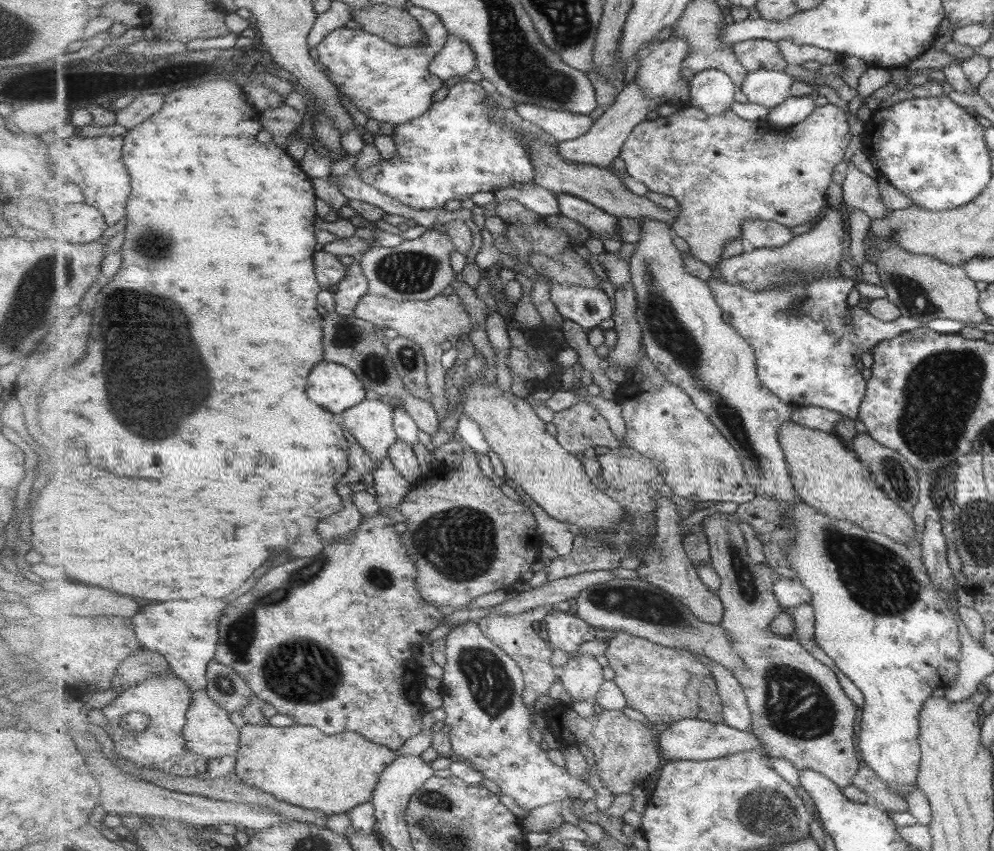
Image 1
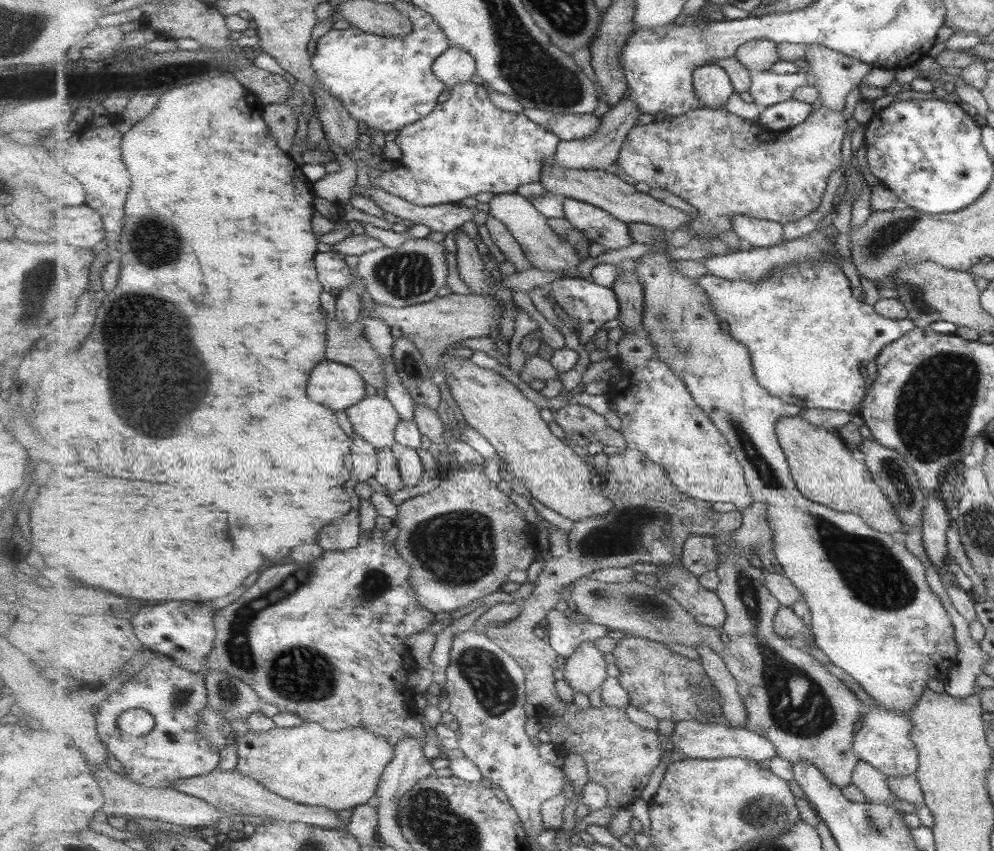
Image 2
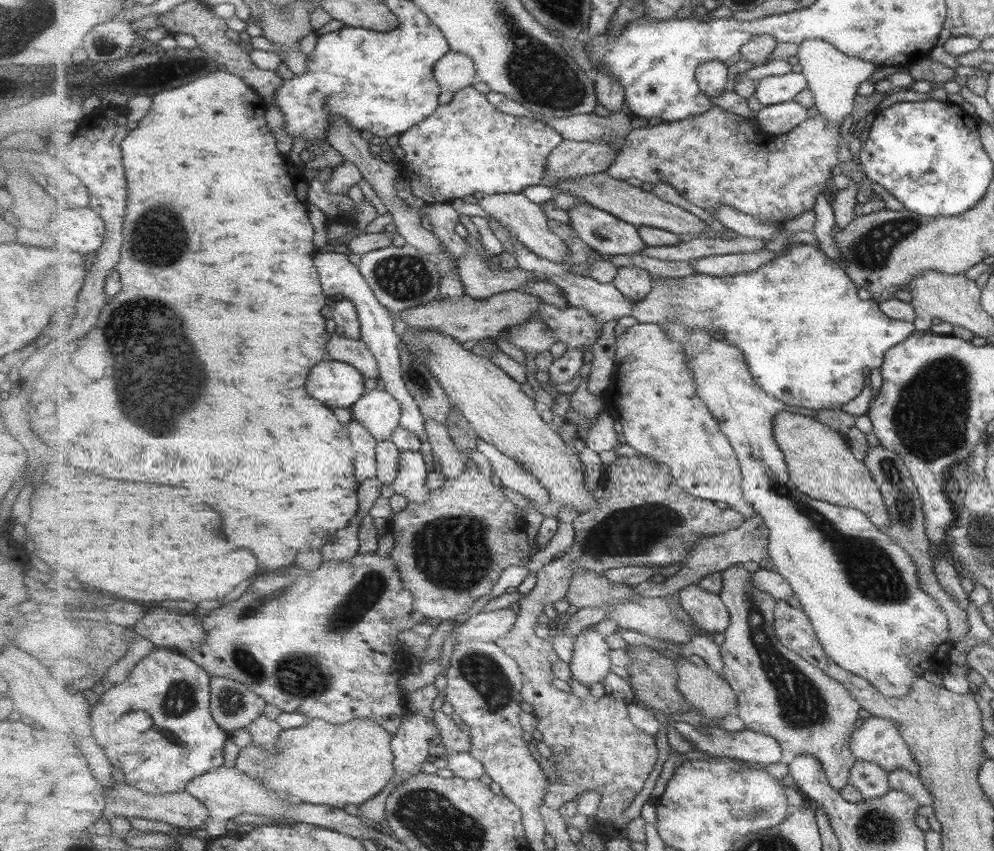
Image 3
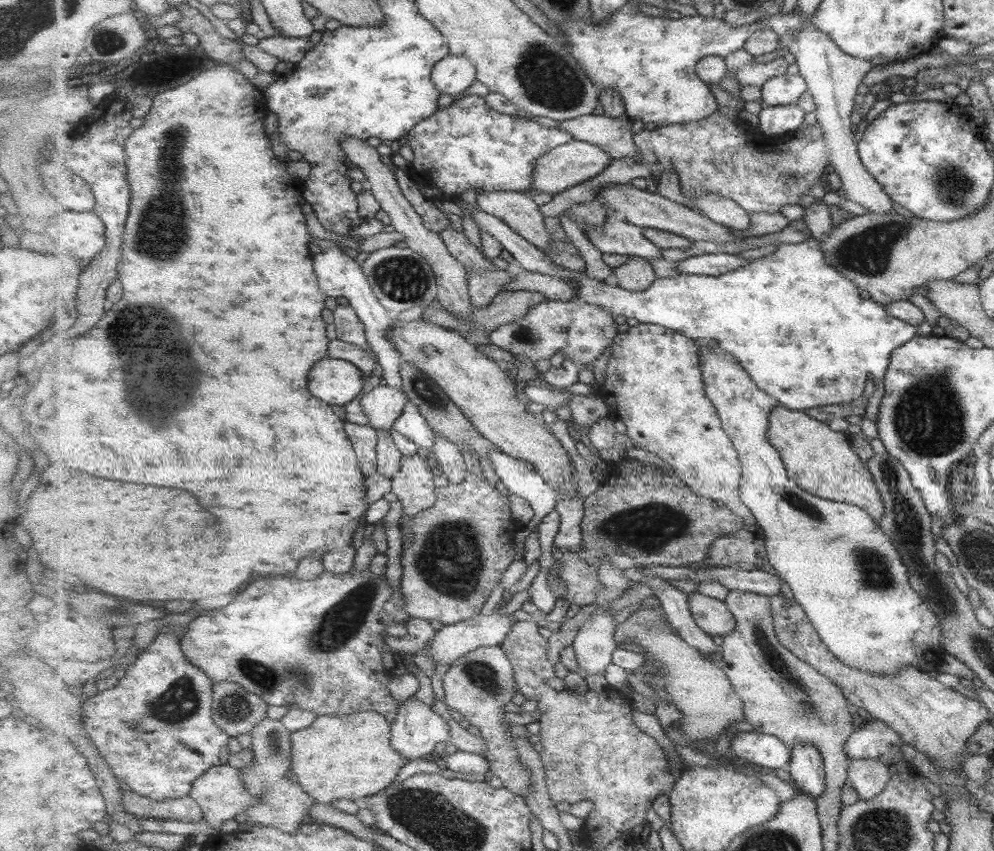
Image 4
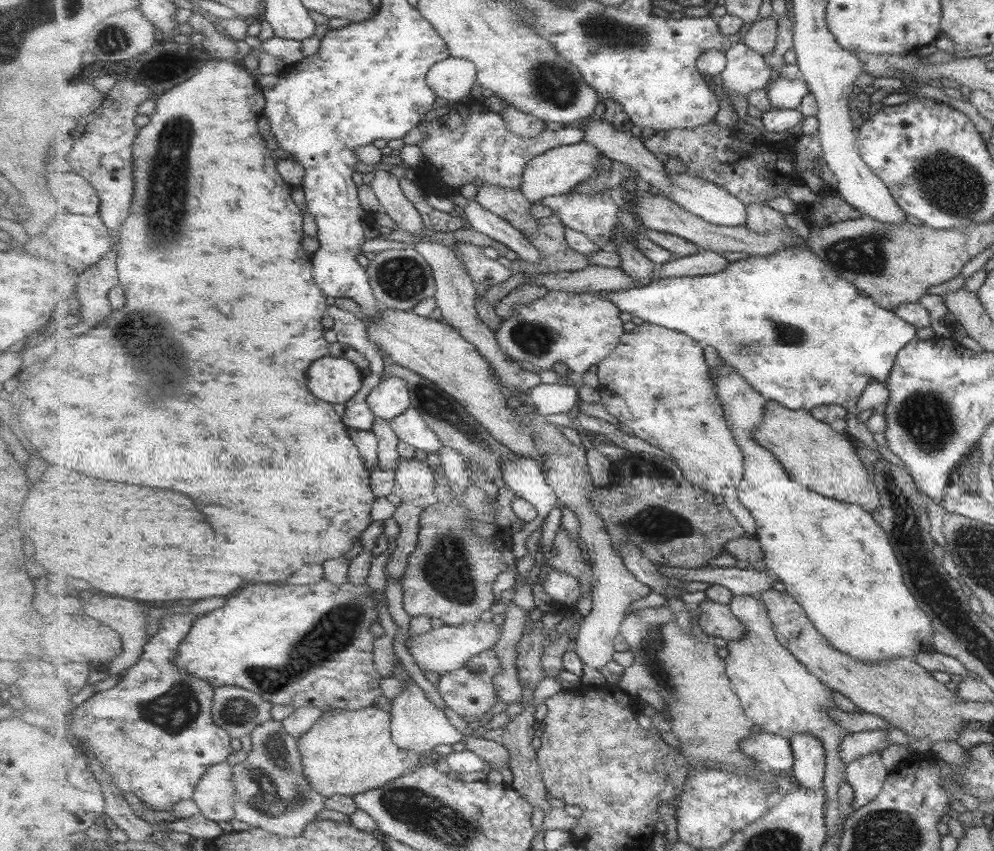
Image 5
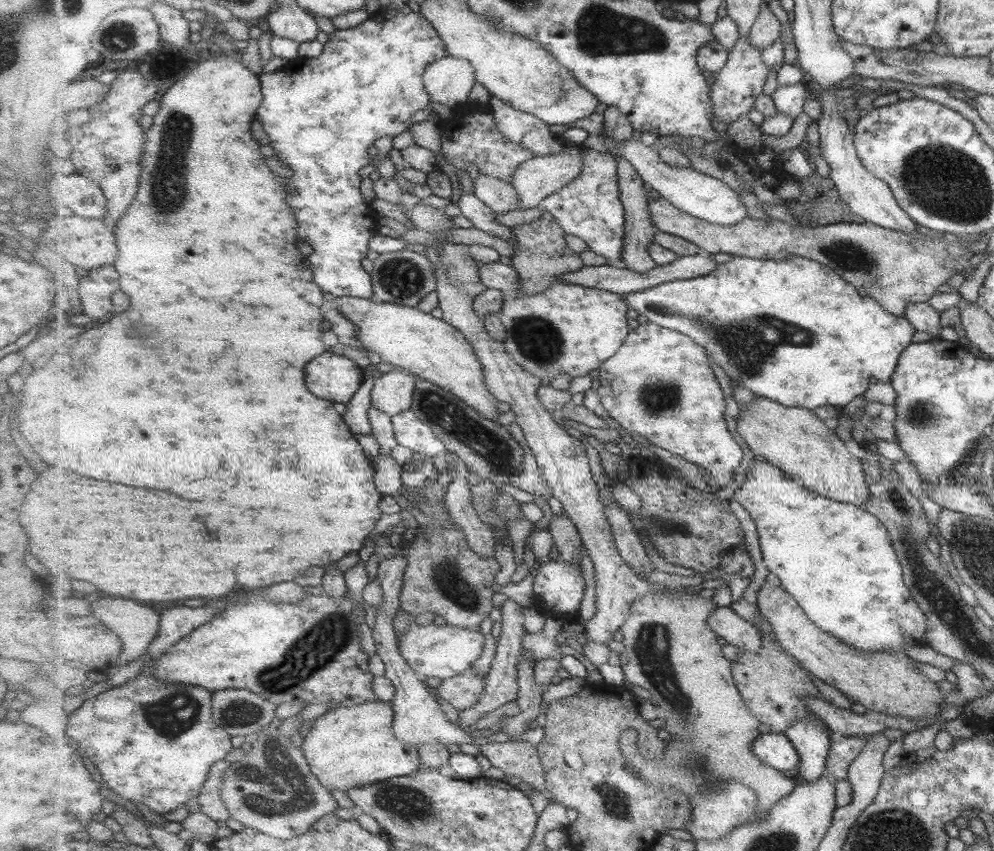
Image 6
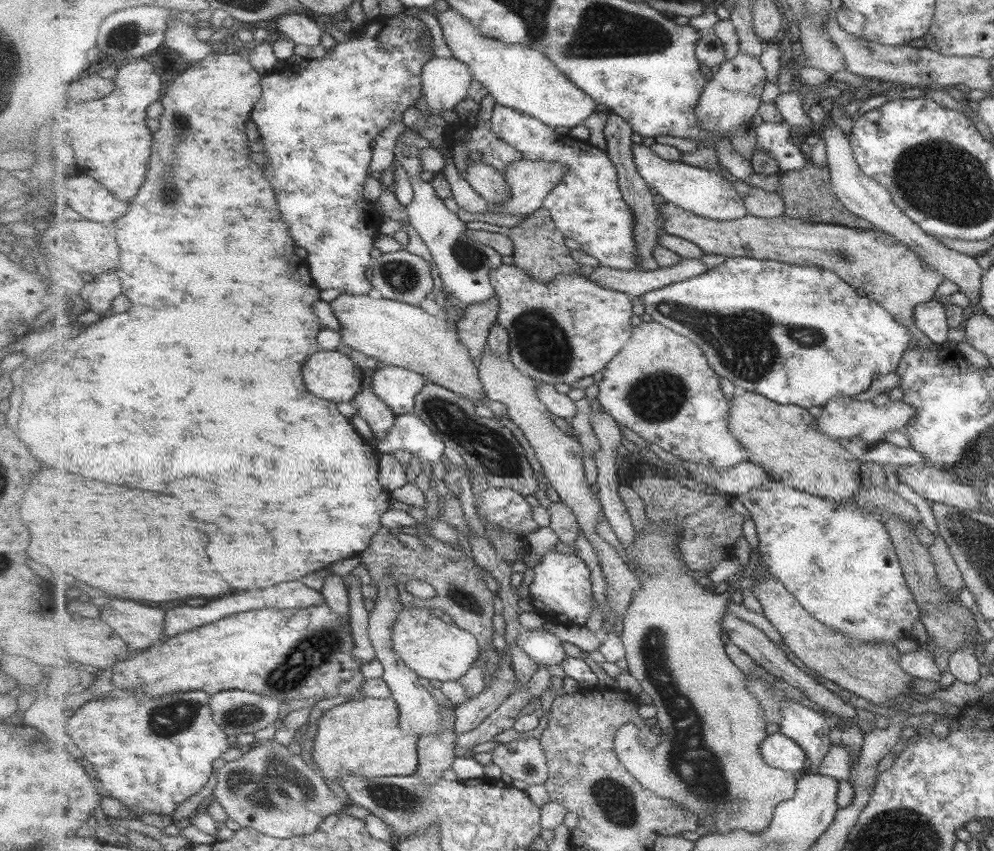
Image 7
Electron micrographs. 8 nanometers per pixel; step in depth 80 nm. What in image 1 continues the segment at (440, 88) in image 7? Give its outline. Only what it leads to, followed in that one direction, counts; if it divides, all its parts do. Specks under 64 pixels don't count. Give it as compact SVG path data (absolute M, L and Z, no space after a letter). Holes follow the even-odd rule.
M449 35L445 48L439 52L434 62L429 64L429 72L443 80L467 76L475 69L477 69L475 50L467 40L457 35Z

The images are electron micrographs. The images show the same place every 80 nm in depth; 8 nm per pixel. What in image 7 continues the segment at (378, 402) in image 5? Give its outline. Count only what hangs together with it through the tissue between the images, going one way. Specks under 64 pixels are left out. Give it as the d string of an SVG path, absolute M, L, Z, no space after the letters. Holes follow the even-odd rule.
M385 364L374 373L371 385L372 391L379 398L382 398L383 402L386 402L396 415L406 415L413 412L416 405L416 396L426 382L426 378L418 372Z

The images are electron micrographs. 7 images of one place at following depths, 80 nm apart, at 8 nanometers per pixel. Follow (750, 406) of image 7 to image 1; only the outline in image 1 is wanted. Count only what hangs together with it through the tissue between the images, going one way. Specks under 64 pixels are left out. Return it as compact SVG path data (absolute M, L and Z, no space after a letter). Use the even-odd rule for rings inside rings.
M791 420L780 428L779 440L803 503L835 520L850 520L863 531L885 535L895 543L906 546L915 537L910 514L877 488L858 454L837 434L813 430Z

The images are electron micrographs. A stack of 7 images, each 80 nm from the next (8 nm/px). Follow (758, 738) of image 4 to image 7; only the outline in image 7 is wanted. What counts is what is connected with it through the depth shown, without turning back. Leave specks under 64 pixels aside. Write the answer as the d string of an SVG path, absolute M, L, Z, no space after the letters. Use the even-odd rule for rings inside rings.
M780 730L766 738L762 754L767 764L798 775L809 766L805 750Z

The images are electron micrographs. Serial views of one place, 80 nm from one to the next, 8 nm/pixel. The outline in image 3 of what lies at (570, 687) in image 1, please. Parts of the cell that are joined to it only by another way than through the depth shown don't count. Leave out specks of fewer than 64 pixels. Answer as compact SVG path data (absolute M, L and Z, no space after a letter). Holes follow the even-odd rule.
M587 628L579 633L574 644L574 655L569 664L571 677L586 688L605 682L611 672L611 648L604 634Z

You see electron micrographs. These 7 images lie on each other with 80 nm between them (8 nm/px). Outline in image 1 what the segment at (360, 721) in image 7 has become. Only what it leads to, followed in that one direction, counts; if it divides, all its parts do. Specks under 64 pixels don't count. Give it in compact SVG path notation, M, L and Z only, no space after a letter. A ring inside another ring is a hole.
M246 723L241 732L241 746L235 765L240 780L283 802L322 810L328 816L347 814L355 806L371 802L383 772L398 756L388 746L371 742L357 732L347 731L331 736L316 726L279 728L253 723Z

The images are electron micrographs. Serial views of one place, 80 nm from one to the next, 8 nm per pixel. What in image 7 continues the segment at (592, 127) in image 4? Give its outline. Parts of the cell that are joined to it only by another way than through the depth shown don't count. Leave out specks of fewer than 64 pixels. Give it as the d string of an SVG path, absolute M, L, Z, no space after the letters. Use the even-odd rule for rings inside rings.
M641 143L633 147L633 156L641 176L667 201L711 220L735 221L748 215L745 198L737 194L735 183L727 181L720 173L661 158L651 146Z

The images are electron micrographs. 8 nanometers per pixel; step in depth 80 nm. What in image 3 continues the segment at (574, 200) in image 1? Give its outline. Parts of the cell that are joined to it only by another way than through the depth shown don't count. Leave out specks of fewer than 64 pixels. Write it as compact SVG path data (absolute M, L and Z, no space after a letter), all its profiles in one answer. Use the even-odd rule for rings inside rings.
M585 202L573 205L568 213L573 230L601 255L638 254L649 247L634 224L617 218L609 211Z

